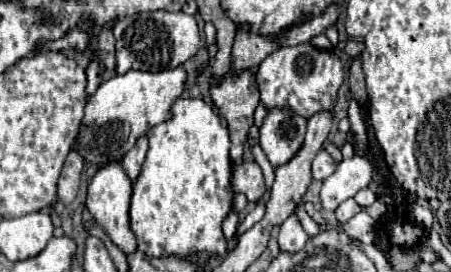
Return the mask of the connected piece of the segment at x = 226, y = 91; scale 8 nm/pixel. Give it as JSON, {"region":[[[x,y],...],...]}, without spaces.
{"region":[[[245,70],[237,76],[229,72],[219,86],[211,88],[211,98],[229,128],[231,160],[233,164],[241,164],[249,128],[253,126],[253,112],[259,104],[255,72]]]}

